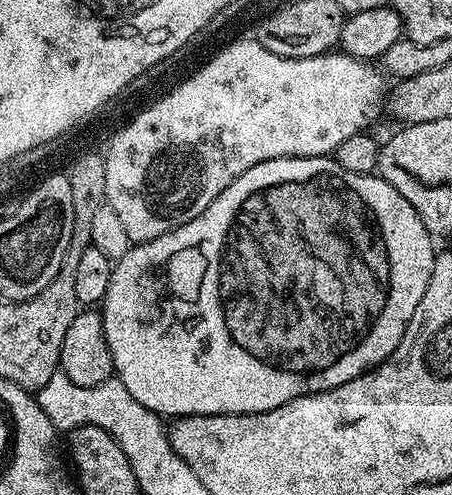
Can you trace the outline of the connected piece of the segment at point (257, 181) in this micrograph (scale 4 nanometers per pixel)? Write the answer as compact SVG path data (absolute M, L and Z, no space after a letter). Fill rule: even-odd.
M329 155L284 157L283 159L264 161L260 165L252 165L252 169L248 169L248 173L236 177L236 181L232 181L232 185L228 185L228 189L224 189L224 193L220 193L220 197L216 197L216 201L212 201L212 205L208 205L208 209L204 209L204 213L200 213L200 217L192 217L192 221L188 221L176 230L164 233L152 241L133 244L128 249L128 253L124 253L124 257L120 257L114 263L114 272L112 281L108 285L108 293L100 304L102 319L105 321L106 340L114 361L114 375L124 385L124 389L128 389L128 393L132 393L132 397L136 397L136 401L140 401L140 405L152 409L163 417L264 413L268 409L288 405L288 401L292 401L296 397L315 395L321 391L336 389L340 385L344 385L344 381L352 381L363 375L365 371L373 371L394 352L396 345L400 345L400 341L408 329L408 321L412 321L412 313L416 313L416 305L420 305L420 297L424 297L424 289L428 289L428 277L432 277L436 254L436 246L434 247L433 242L435 243L435 240L432 238L430 230L426 228L424 221L420 221L416 209L412 209L412 205L408 205L408 201L404 201L404 197L400 197L400 193L396 193L396 189L392 189L392 185L388 185L388 181L384 181L377 174L348 173L348 169L339 165L337 158Z

